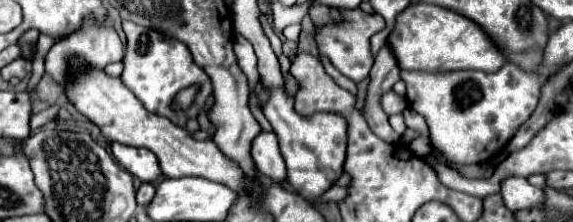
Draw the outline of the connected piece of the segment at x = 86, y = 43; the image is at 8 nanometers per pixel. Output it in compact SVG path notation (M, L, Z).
M88 18L76 34L60 40L52 46L46 56L46 74L56 80L56 66L66 64L68 58L84 58L92 68L104 70L110 62L120 62L124 58L122 42L112 26L102 24L94 26L92 18Z

